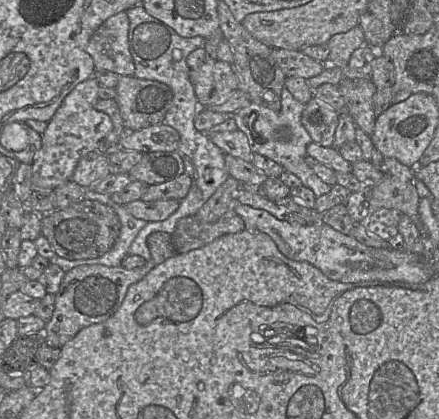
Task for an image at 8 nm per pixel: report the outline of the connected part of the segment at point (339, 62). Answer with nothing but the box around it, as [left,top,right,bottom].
[323,26,366,68]

